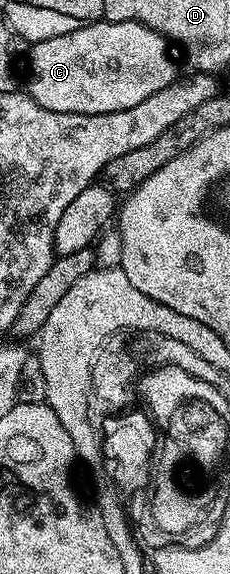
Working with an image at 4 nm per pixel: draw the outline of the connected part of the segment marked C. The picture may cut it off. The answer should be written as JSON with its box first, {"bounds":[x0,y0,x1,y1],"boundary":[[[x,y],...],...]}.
{"bounds":[25,21,177,115],"boundary":[[[137,21],[90,23],[88,27],[73,29],[73,33],[61,33],[61,37],[30,44],[31,56],[25,59],[25,91],[37,105],[57,113],[100,115],[133,109],[145,97],[153,97],[153,93],[161,93],[161,89],[175,82],[177,72],[170,49],[168,40]]]}

